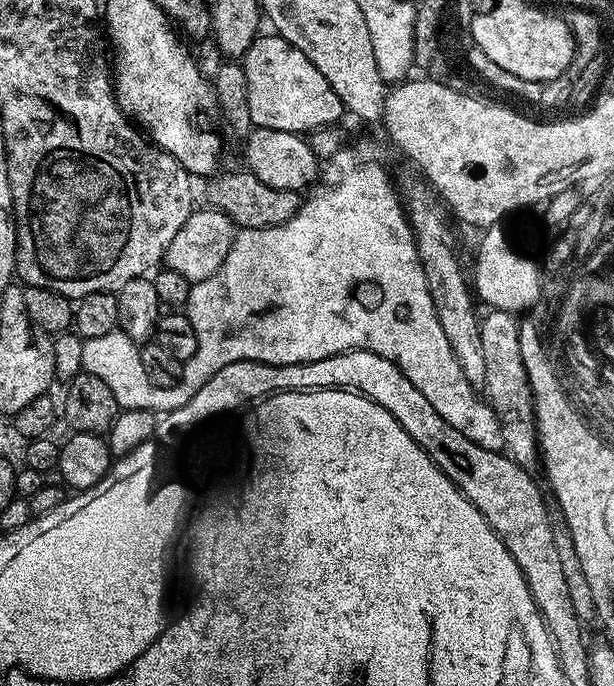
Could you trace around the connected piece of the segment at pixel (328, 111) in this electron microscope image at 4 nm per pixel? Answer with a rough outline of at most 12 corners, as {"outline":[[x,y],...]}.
{"outline":[[301,50],[242,57],[253,125],[307,134],[346,109]]}

